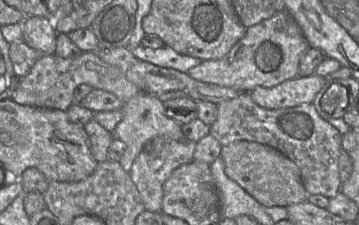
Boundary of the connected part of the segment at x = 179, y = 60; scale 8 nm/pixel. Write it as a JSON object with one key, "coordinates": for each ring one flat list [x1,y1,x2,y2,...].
{"coordinates":[[138,45,131,52,142,61,159,67,174,69,182,73,187,73,191,68,198,66,202,62,201,59,179,54,167,46,160,49,151,49]]}

